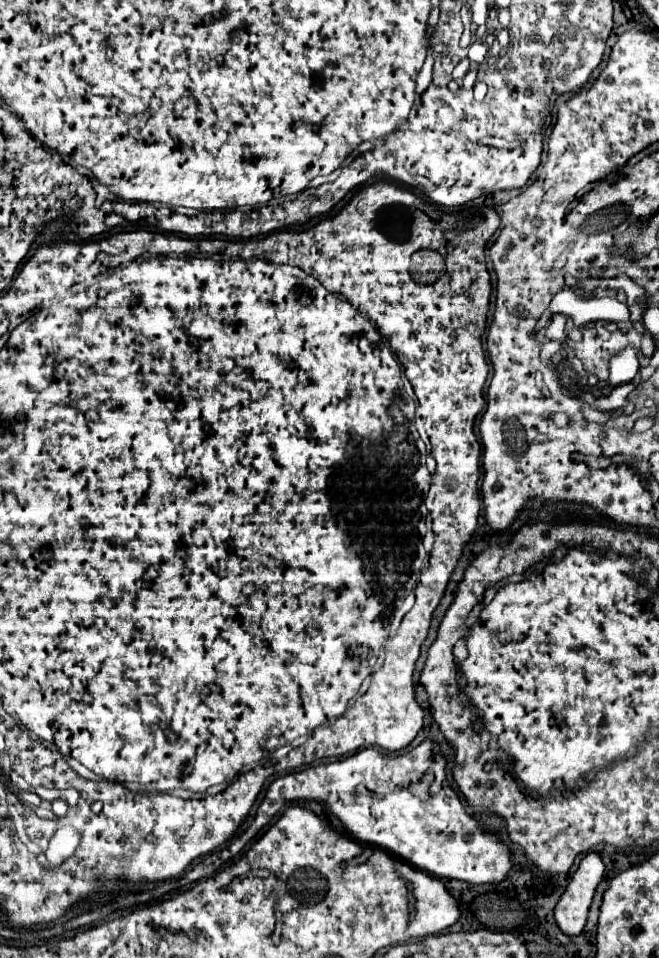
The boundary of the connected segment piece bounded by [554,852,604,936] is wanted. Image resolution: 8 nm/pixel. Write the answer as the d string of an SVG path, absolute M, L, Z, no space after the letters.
M590 852L582 858L578 870L572 874L560 902L554 908L554 920L566 936L578 936L586 924L588 908L592 904L598 882L602 880L604 864L598 854Z

